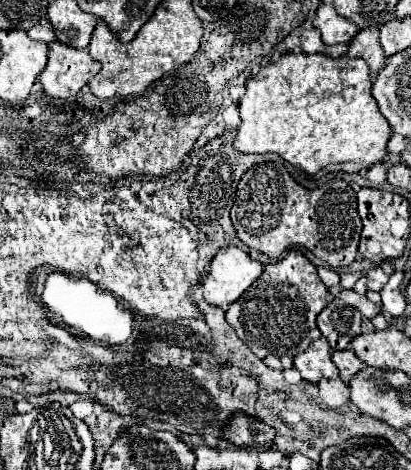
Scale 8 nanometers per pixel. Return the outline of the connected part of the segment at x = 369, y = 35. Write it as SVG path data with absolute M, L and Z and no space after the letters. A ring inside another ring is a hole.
M361 29L349 43L349 57L361 57L369 63L373 75L385 67L385 55L379 43L379 29Z

